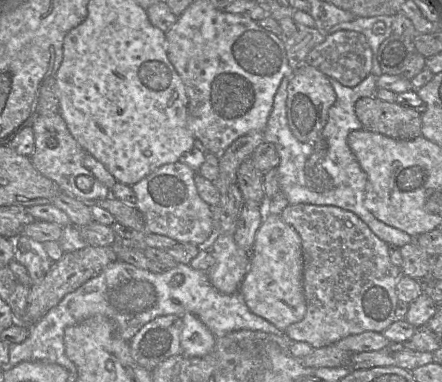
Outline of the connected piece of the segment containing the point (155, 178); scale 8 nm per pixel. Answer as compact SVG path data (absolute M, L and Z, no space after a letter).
M177 161L163 165L132 187L136 208L145 222L147 233L167 236L181 243L203 246L213 229L211 206L199 196L195 185L196 172Z

